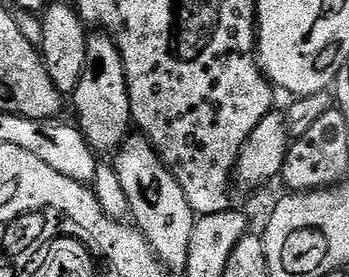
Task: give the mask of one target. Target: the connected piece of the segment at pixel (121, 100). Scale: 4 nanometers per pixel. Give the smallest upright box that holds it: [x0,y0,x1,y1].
[71,34,131,154]

